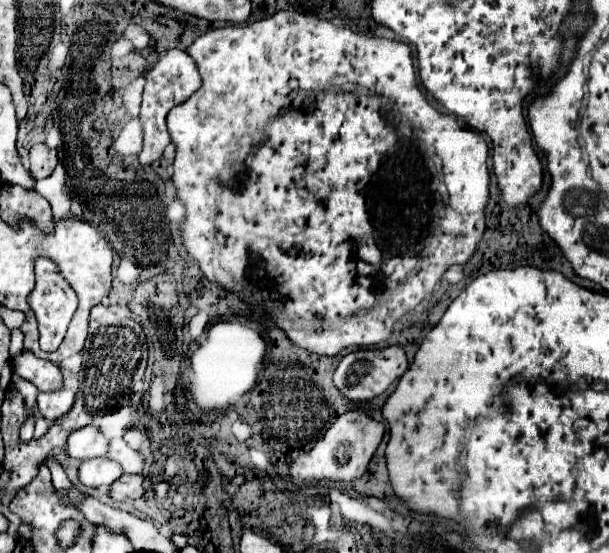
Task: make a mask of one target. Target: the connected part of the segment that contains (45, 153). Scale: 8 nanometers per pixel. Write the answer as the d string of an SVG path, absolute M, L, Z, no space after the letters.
M38 143L30 149L30 173L34 179L48 177L58 163L58 151L48 149L44 143Z

